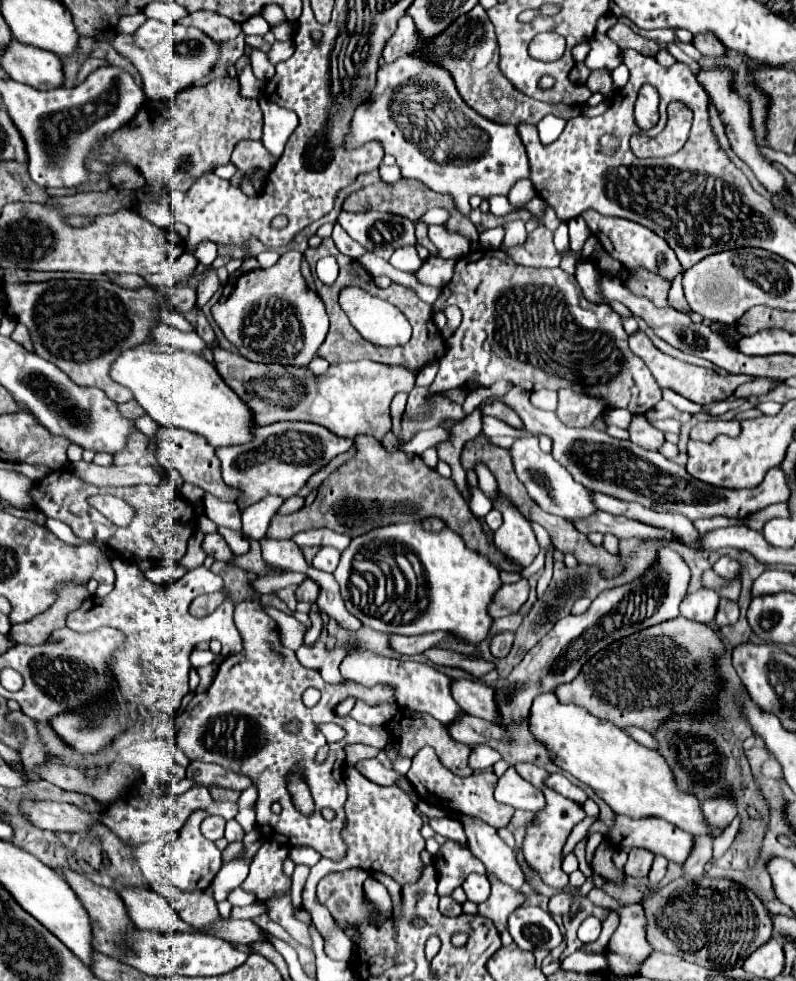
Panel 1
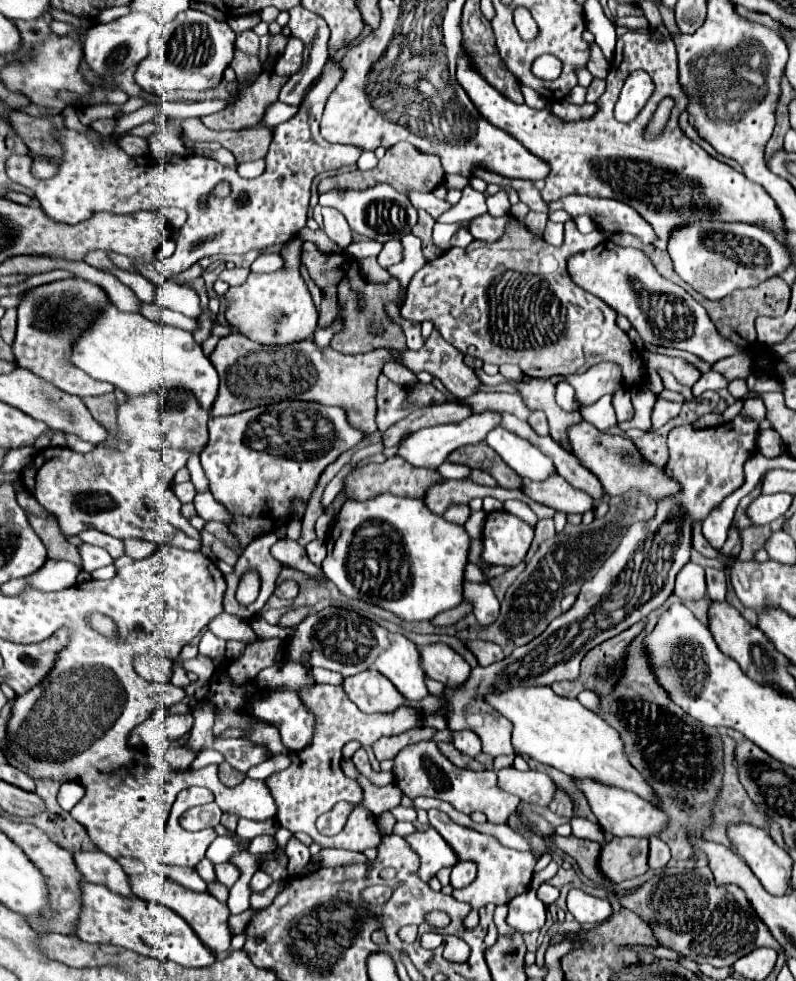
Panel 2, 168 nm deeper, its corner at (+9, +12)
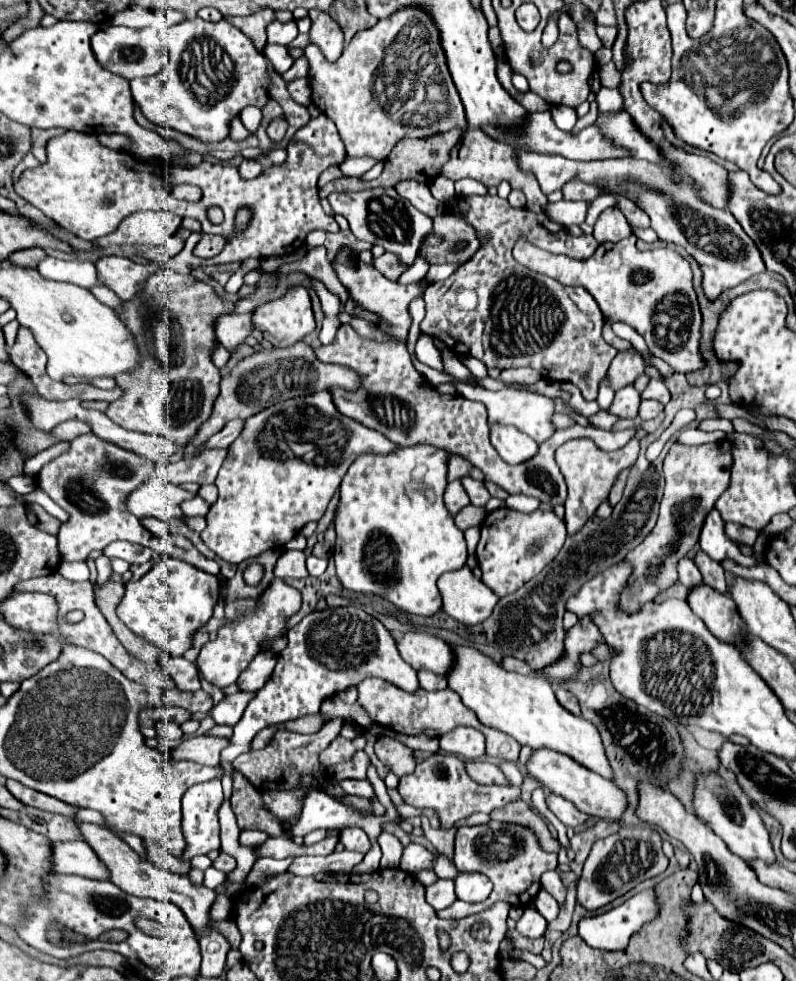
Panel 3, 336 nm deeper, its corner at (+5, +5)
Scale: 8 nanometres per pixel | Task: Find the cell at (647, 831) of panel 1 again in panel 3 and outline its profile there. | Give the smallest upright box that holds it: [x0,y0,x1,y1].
[527,749,627,823]

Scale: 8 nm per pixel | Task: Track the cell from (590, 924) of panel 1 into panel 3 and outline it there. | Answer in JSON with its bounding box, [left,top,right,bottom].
[579,887,659,951]

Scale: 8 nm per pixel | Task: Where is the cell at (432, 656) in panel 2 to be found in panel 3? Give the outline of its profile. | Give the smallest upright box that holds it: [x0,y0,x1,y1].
[395,631,453,675]

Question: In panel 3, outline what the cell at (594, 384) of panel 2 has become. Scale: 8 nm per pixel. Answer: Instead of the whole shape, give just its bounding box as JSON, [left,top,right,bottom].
[607,347,645,391]

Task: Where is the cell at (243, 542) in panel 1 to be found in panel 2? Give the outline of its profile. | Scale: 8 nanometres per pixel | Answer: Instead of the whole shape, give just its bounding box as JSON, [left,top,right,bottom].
[195,492,231,524]

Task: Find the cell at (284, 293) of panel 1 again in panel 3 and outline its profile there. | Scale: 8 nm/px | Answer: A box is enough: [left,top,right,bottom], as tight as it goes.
[253,287,315,347]

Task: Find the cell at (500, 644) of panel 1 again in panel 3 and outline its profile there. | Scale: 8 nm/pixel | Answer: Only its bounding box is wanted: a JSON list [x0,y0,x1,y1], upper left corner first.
[437,565,499,625]

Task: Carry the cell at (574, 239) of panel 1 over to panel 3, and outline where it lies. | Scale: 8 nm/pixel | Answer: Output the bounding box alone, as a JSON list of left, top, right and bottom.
[421,195,617,401]

